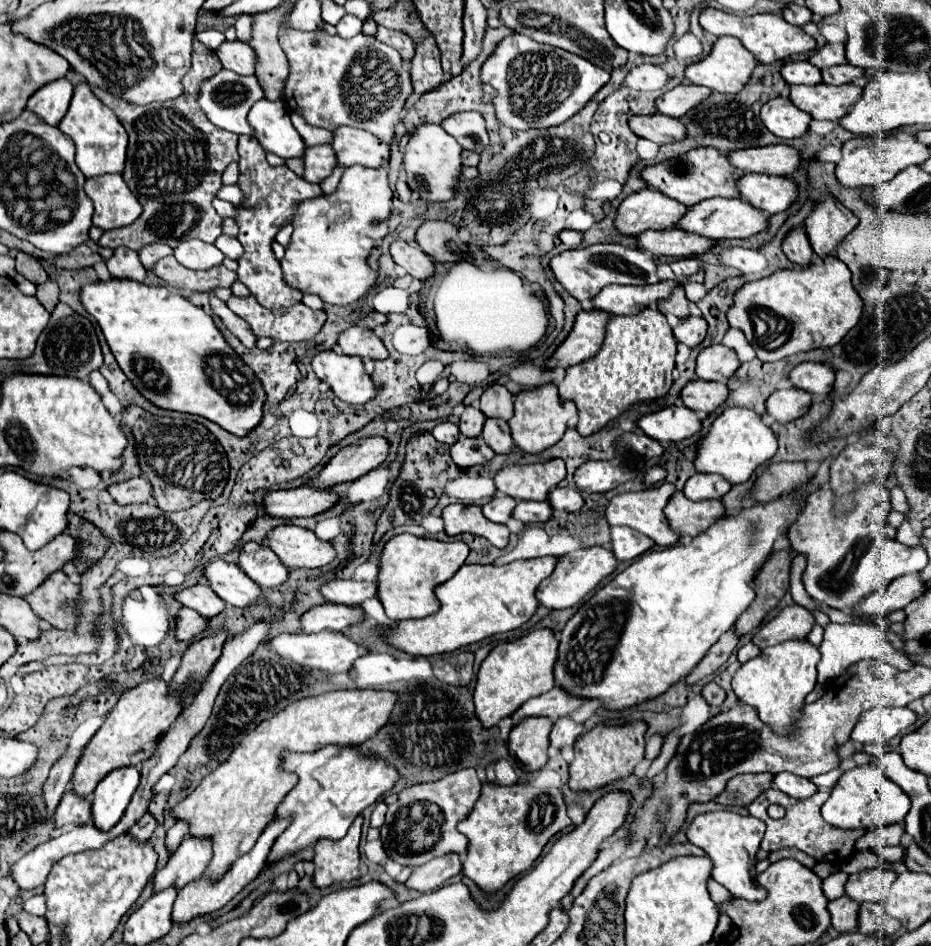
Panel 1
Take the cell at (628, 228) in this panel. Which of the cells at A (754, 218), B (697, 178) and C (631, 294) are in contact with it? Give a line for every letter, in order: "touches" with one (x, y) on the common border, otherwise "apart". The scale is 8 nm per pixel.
A: touches (682, 216)
B: touches (670, 196)
C: apart

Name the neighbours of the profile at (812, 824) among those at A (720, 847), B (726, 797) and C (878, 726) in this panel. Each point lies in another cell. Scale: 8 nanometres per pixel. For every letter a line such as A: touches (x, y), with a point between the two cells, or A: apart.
A: touches (765, 827)
B: touches (758, 796)
C: apart

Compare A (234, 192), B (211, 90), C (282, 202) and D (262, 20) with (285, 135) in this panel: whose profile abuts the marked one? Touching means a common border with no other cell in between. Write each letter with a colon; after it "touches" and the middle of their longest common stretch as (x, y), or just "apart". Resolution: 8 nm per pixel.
A: apart
B: touches (247, 116)
C: touches (260, 144)
D: touches (272, 100)

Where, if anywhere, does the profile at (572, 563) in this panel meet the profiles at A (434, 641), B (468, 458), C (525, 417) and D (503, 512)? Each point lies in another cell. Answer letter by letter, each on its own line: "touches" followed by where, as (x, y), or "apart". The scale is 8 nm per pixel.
A: touches (544, 579)
B: apart
C: apart
D: apart

